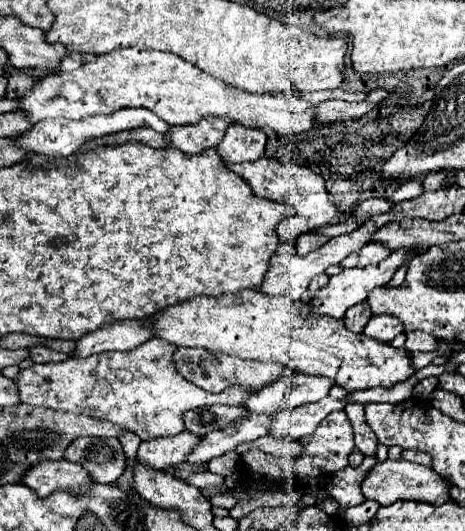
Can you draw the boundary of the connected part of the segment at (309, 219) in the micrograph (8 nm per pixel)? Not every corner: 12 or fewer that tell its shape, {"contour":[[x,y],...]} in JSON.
{"contour":[[269,157],[229,163],[255,195],[295,207],[279,237],[339,217],[325,183],[309,167]]}

